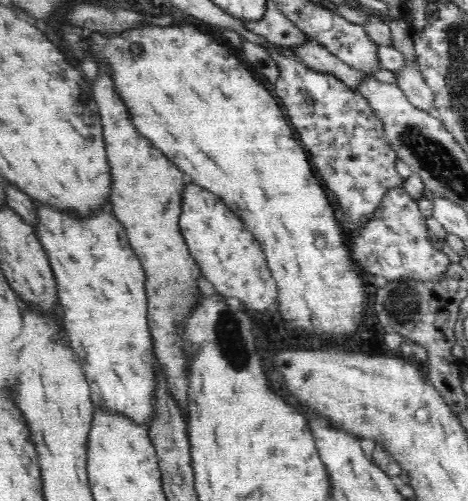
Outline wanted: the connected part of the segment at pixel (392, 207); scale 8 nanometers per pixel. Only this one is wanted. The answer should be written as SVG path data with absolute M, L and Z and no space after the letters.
M404 187L392 189L382 204L378 205L372 223L366 225L366 229L356 232L358 235L350 237L352 245L356 245L354 259L358 259L366 271L382 275L389 282L415 281L426 284L442 281L452 262L428 238L426 220L418 203L409 197Z

